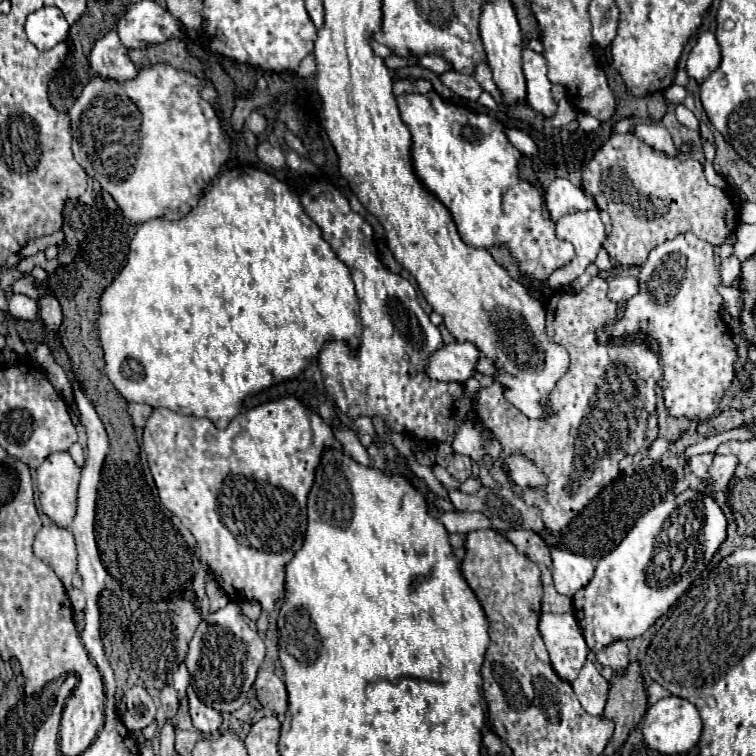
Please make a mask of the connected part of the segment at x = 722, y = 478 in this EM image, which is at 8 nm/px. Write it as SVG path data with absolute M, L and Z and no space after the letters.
M714 455L714 463L710 467L712 489L726 489L736 467L738 467L736 455Z

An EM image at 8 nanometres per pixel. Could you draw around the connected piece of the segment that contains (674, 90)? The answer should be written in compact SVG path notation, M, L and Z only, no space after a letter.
M672 84L669 88L664 90L663 94L667 100L675 104L682 104L687 95L687 90L682 86Z

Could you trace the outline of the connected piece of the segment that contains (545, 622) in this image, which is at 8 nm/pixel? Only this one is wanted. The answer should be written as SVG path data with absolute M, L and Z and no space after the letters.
M574 613L540 615L540 633L550 653L552 667L564 681L572 683L588 655L588 645L584 643L584 635Z

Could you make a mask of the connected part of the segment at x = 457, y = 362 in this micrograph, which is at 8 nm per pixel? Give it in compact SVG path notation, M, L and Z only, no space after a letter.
M452 343L444 345L436 353L430 355L428 363L428 377L438 381L456 381L466 383L474 371L476 363L480 359L480 351L474 343Z

